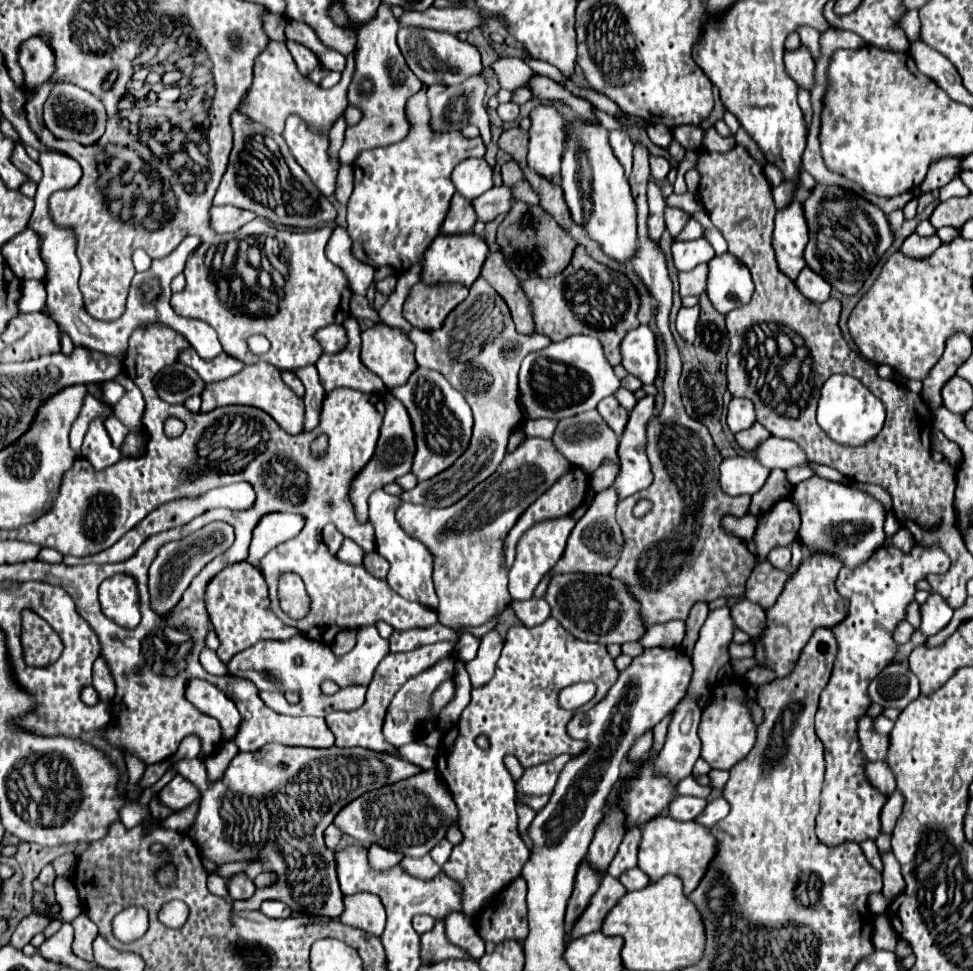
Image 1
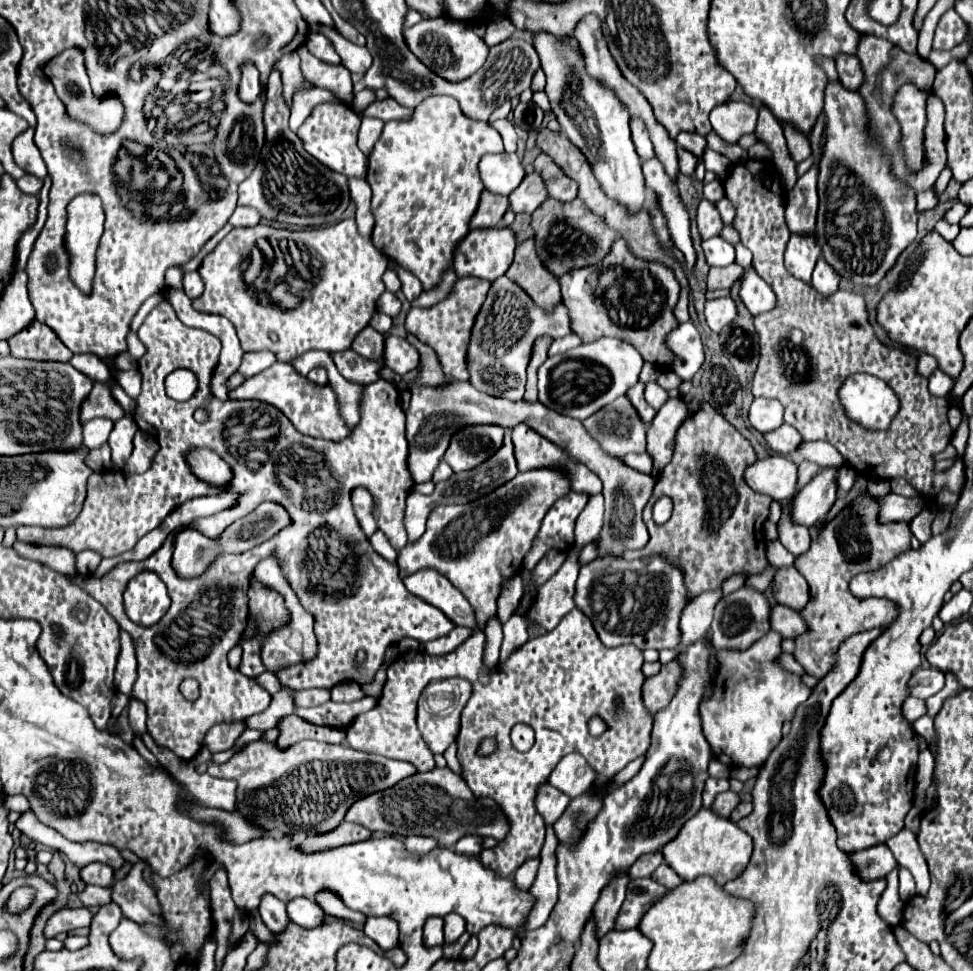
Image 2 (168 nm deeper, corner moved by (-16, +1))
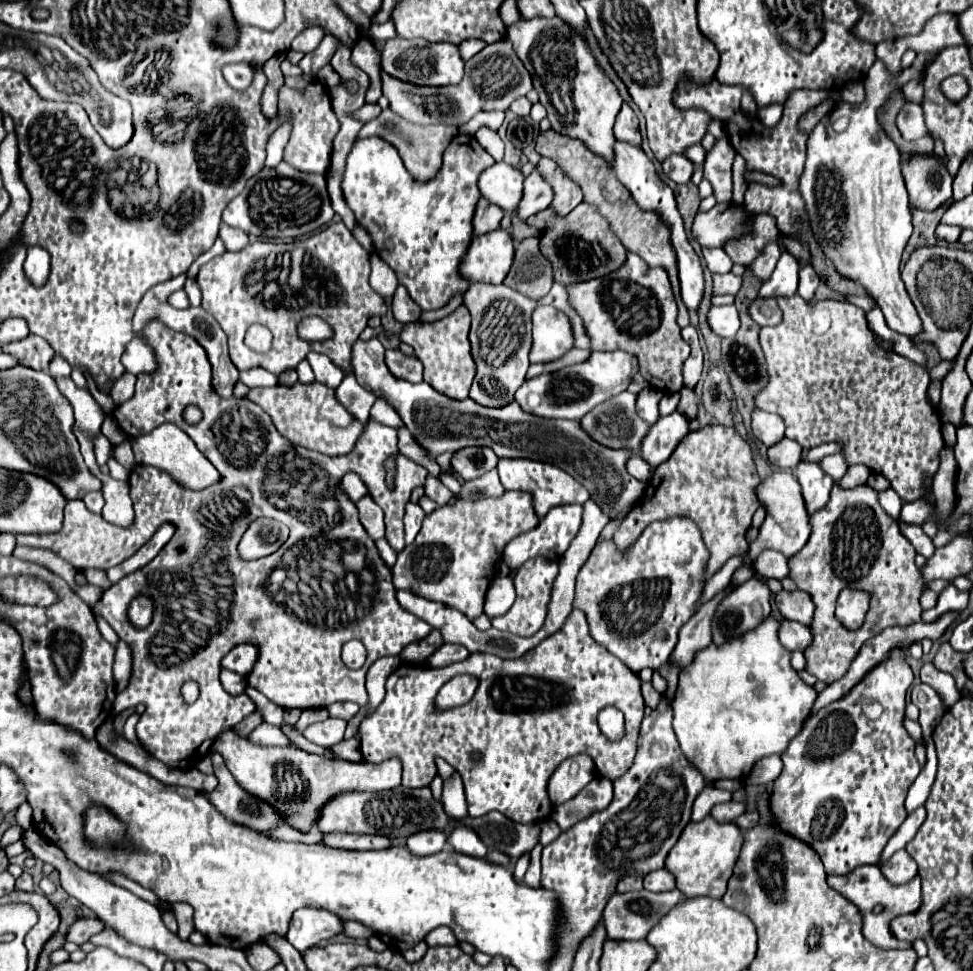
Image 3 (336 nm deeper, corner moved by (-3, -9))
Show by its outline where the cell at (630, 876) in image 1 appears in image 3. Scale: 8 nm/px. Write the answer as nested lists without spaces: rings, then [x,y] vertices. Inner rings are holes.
[[[659,869],[659,871],[651,871],[649,875],[645,875],[645,889],[647,891],[671,891],[675,889],[675,877],[667,871],[667,869]]]

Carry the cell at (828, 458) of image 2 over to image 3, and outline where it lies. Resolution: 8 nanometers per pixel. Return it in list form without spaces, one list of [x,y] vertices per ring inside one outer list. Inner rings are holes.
[[[831,455],[831,457],[825,457],[825,459],[821,461],[821,467],[823,467],[825,471],[829,471],[829,475],[831,475],[835,481],[839,481],[839,479],[847,473],[847,469],[849,469],[847,461],[843,459],[843,455]]]

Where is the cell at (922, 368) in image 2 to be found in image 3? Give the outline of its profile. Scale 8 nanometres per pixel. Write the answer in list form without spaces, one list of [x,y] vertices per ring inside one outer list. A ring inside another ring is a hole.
[[[943,360],[940,364],[928,370],[929,376],[931,379],[941,380],[947,372],[952,368],[953,361]]]

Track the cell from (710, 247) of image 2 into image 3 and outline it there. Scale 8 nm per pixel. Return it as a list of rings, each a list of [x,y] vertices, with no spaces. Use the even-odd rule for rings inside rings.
[[[703,247],[703,257],[711,273],[729,273],[733,267],[733,261],[723,251],[723,247]]]

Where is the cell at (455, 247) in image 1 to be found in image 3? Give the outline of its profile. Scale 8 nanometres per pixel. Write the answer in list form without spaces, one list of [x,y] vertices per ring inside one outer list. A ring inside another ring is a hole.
[[[505,229],[491,231],[487,235],[475,237],[467,255],[461,263],[461,273],[471,283],[483,281],[491,285],[503,283],[515,257],[513,237]]]

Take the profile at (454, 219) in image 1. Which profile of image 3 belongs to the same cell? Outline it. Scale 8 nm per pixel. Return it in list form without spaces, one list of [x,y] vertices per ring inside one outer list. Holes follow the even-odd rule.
[[[481,197],[475,209],[475,217],[473,217],[475,235],[485,235],[489,231],[499,229],[501,219],[503,219],[503,209],[499,209],[497,205],[491,205],[487,199]]]

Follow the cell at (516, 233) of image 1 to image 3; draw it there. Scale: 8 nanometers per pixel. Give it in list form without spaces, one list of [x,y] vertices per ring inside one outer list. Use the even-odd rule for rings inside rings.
[[[589,203],[577,205],[565,217],[557,215],[551,207],[547,207],[547,209],[531,215],[531,219],[527,219],[527,223],[533,227],[539,227],[543,231],[543,239],[541,239],[543,255],[547,255],[547,259],[555,267],[555,281],[559,281],[559,283],[571,285],[571,283],[581,283],[581,281],[609,275],[609,273],[617,271],[619,267],[623,267],[623,263],[627,259],[625,245],[619,239],[615,239],[607,219],[603,219],[597,213],[597,209]]]

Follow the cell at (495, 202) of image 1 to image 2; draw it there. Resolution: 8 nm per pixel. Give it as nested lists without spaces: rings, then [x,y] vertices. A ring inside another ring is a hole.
[[[530,173],[522,179],[522,183],[508,195],[510,209],[514,213],[532,213],[546,199],[544,181],[538,173]]]

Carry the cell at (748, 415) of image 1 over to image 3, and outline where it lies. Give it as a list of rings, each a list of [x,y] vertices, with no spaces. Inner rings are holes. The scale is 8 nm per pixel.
[[[761,409],[753,411],[751,429],[753,429],[753,435],[757,439],[761,439],[767,447],[779,443],[785,437],[783,419],[775,413],[767,413],[767,411],[761,411]]]

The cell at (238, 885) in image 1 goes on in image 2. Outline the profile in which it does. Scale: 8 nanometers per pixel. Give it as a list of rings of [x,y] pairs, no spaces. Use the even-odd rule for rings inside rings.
[[[266,893],[260,899],[258,911],[260,911],[262,921],[266,923],[266,927],[272,933],[280,933],[280,929],[284,929],[284,925],[288,925],[288,921],[290,921],[288,915],[286,915],[286,903],[280,901],[278,897],[270,895],[270,893]]]

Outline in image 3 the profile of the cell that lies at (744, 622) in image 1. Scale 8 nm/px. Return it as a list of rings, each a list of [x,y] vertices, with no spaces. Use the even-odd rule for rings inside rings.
[[[781,621],[779,641],[789,651],[797,651],[797,649],[799,651],[805,651],[813,643],[813,635],[811,635],[811,629],[805,627],[805,625],[801,625],[801,623]]]

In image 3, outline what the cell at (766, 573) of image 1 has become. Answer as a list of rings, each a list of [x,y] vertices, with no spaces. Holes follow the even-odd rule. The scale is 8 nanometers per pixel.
[[[781,591],[775,595],[777,607],[785,619],[799,621],[803,625],[813,623],[815,603],[811,601],[811,595],[805,591]]]

